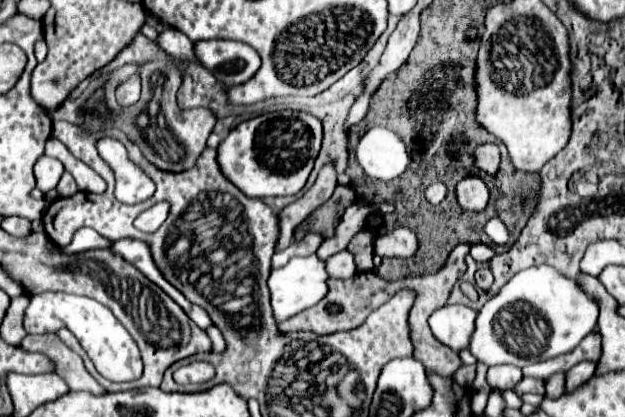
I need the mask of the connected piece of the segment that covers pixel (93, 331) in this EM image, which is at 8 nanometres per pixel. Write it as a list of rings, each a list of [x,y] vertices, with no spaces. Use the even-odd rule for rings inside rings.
[[[44,292],[32,296],[30,306],[24,316],[24,328],[28,334],[48,334],[68,328],[80,342],[97,371],[110,382],[130,382],[142,376],[140,350],[126,328],[116,320],[116,316],[102,306],[84,296],[64,294],[64,292]]]

